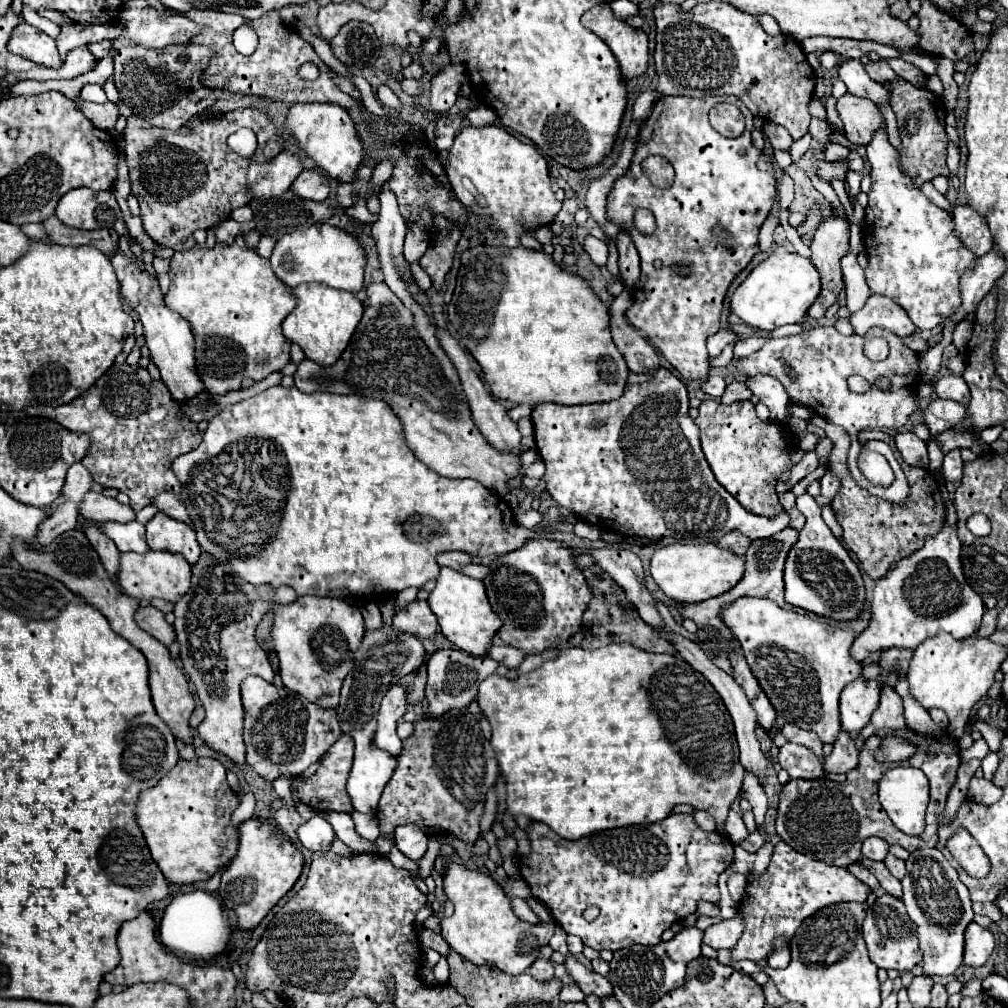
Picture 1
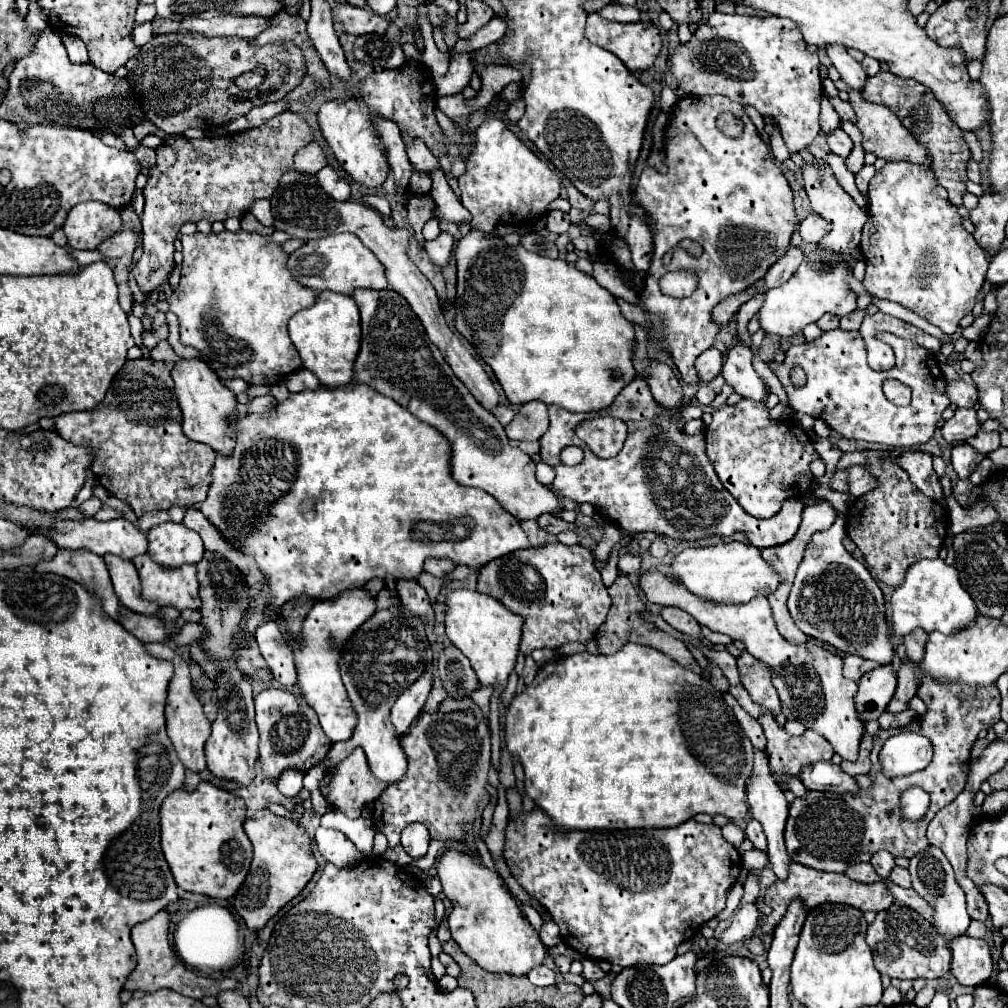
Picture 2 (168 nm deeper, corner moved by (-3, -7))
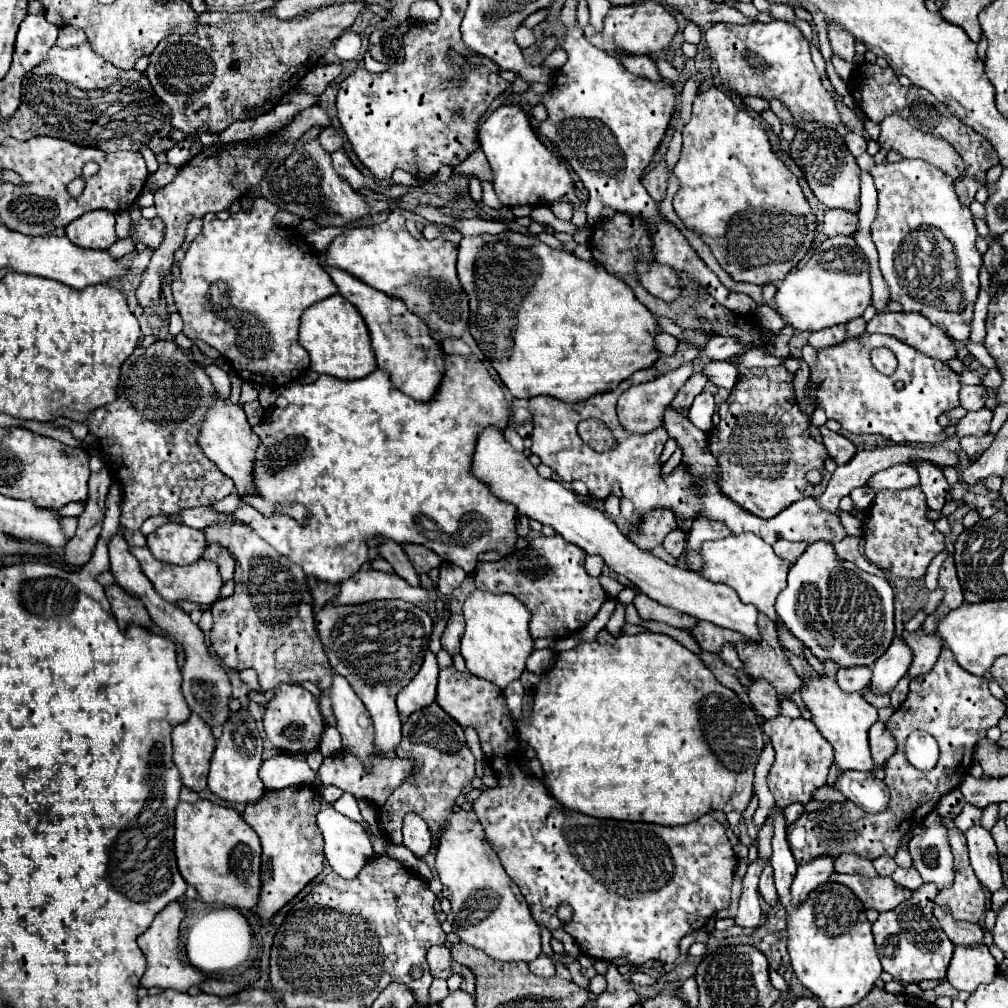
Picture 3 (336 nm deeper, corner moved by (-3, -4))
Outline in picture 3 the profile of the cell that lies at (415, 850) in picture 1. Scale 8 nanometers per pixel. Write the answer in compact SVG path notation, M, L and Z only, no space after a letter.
M409 813L403 819L403 845L419 859L425 857L433 845L433 835L417 813Z

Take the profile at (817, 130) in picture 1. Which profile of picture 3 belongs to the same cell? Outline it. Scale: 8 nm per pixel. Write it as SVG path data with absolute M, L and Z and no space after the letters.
M847 133L845 143L847 143L849 151L853 153L853 157L859 157L867 149L867 141L863 141L863 137L857 135L857 133Z

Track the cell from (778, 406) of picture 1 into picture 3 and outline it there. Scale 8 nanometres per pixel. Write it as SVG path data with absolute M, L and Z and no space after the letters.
M711 361L703 367L703 373L717 387L733 389L737 383L737 367L733 367L729 361Z

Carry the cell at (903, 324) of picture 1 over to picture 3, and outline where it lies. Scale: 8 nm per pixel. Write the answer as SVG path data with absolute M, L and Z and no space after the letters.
M883 313L867 323L869 333L883 333L897 337L909 347L925 353L927 357L949 361L957 357L957 347L945 331L937 329L921 313Z

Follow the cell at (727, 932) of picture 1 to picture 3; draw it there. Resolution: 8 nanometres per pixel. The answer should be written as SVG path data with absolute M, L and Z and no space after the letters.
M757 859L755 863L749 865L747 875L743 877L743 893L739 899L739 909L735 915L735 921L739 927L757 927L761 921L761 905L759 905L759 891L757 891L757 881L759 875L765 867L765 861Z

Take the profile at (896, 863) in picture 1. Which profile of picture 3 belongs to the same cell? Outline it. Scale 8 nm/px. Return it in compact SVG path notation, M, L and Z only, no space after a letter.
M899 867L891 877L893 877L895 883L899 883L899 885L911 889L911 891L915 891L915 889L919 889L919 887L923 885L921 875L919 875L917 869L913 869L913 867L909 867L909 869L901 869L901 867Z

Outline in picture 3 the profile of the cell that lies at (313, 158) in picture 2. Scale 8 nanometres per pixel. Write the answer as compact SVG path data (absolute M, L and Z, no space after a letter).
M325 127L321 133L319 133L319 141L323 145L323 149L327 151L337 151L341 145L343 145L343 137L333 129L333 127Z

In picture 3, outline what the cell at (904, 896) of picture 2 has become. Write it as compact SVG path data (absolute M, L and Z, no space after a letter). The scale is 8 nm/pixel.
M933 907L935 917L939 919L945 935L953 941L953 945L965 945L965 947L973 947L973 945L983 945L983 929L981 925L971 925L971 923L955 923L949 909L941 909L941 907Z

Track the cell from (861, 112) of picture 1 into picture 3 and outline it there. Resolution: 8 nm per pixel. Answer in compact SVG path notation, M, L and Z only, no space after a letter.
M889 115L879 125L881 137L877 141L881 143L881 149L899 151L905 159L923 159L953 179L963 177L965 163L961 161L961 155L941 137L933 137L911 127L909 121L899 115Z

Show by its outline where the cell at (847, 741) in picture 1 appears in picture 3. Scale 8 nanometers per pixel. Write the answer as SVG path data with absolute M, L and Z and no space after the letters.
M881 721L873 723L873 727L869 729L869 743L871 743L873 761L875 761L875 769L873 769L873 773L875 773L895 753L897 743L895 743L893 735L887 731L885 723L881 723Z

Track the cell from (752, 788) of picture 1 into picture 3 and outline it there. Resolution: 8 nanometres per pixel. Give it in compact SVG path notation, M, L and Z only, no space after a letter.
M765 865L763 873L761 873L759 893L767 901L767 905L773 907L777 903L777 893L775 893L775 885L773 885L773 867L771 865Z

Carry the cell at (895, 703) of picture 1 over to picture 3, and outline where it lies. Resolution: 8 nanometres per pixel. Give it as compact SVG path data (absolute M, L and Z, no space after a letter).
M921 627L913 633L905 631L903 633L905 643L911 647L913 651L913 663L909 667L909 675L917 677L923 673L929 673L943 649L941 645L941 637L937 637L937 633L925 633Z

